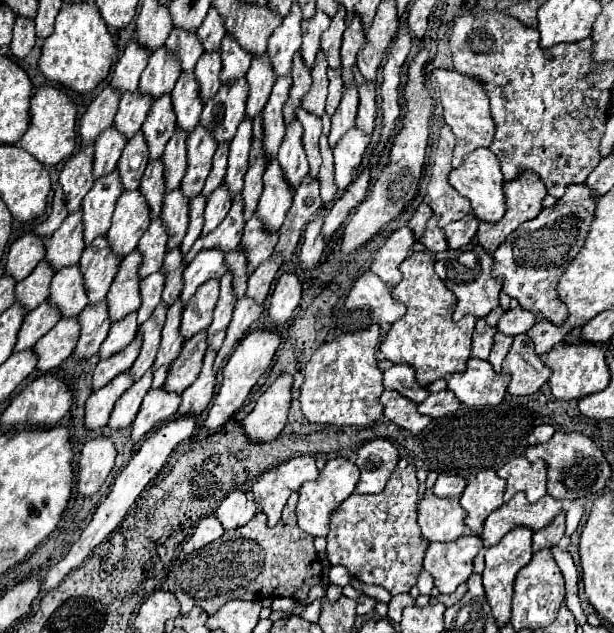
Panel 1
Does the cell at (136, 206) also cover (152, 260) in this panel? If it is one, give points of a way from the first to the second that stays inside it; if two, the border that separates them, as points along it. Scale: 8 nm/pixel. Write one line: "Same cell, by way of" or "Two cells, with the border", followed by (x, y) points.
Two cells, with the border (137, 249), (137, 244), (139, 243), (141, 236), (143, 236), (143, 234), (147, 231), (147, 228), (149, 228), (149, 226), (151, 225), (151, 221)

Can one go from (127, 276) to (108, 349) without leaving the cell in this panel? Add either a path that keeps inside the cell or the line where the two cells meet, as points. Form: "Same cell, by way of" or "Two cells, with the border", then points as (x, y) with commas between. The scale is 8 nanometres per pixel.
Two cells, with the border (112, 324), (116, 324), (117, 322), (124, 320), (125, 316), (128, 316), (129, 314), (132, 314), (133, 312), (137, 311)

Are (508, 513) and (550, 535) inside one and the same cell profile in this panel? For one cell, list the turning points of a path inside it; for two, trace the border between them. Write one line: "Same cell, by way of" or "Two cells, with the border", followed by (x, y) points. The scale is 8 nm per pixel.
Two cells, with the border (534, 531), (540, 530), (541, 528), (548, 526), (555, 519), (555, 516), (557, 516), (559, 512), (563, 511)

